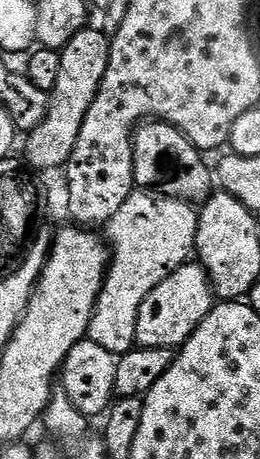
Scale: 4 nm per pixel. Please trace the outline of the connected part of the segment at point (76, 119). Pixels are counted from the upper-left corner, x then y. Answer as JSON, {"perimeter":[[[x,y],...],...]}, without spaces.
{"perimeter":[[[91,30],[77,32],[73,41],[62,48],[61,74],[57,77],[57,85],[49,93],[48,112],[44,120],[28,134],[25,159],[36,172],[54,167],[66,168],[73,153],[73,145],[77,145],[77,133],[81,133],[81,125],[85,125],[85,113],[89,113],[89,105],[93,97],[97,97],[105,69],[109,69],[111,40],[102,30]]]}

